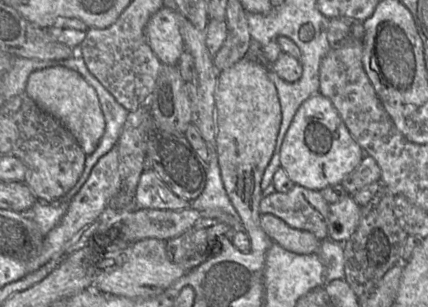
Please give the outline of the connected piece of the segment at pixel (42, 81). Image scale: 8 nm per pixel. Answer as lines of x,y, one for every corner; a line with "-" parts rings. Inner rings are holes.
62,66
36,70
29,75
25,92
75,137
86,155
96,150
104,134
105,119
95,89
77,71

